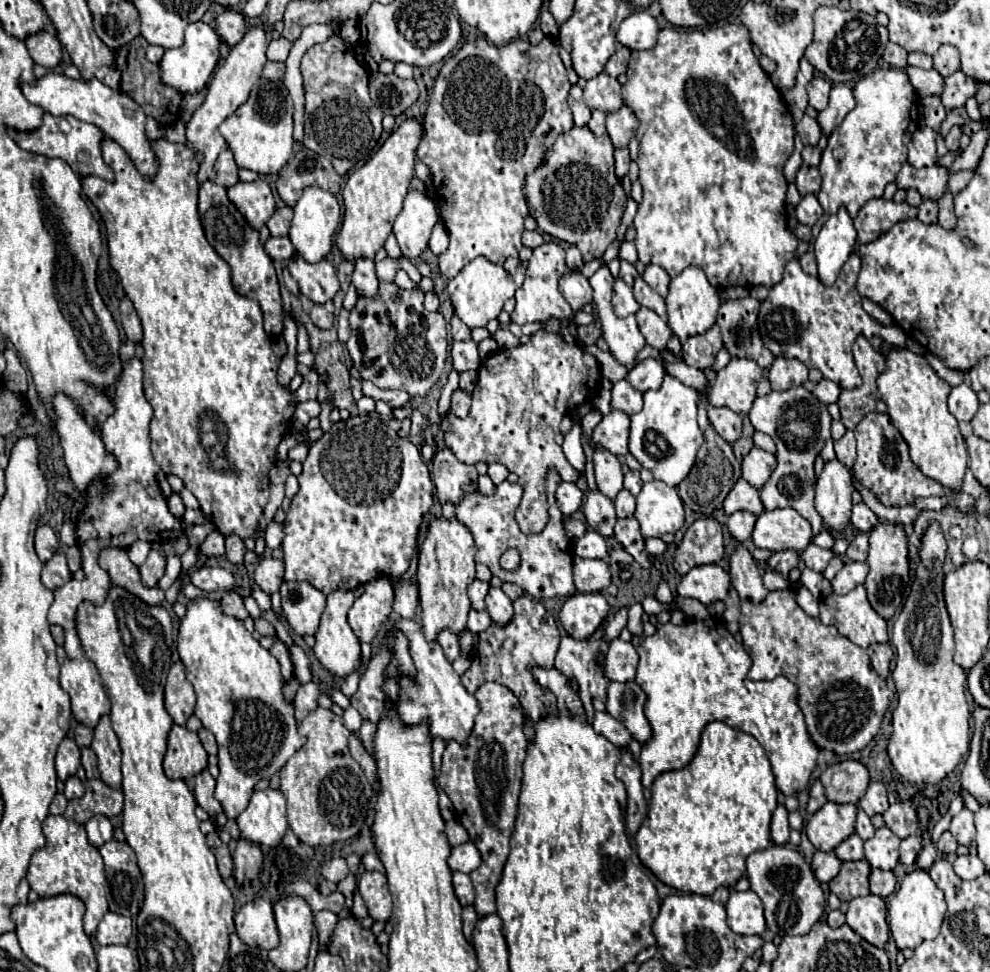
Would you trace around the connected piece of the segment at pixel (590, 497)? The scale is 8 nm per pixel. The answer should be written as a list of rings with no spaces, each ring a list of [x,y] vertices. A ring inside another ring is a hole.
[[[593,489],[587,491],[585,495],[585,505],[583,505],[583,513],[587,523],[601,533],[603,537],[611,537],[613,535],[613,527],[617,523],[617,515],[615,515],[615,505],[609,497],[605,497],[601,491]]]

